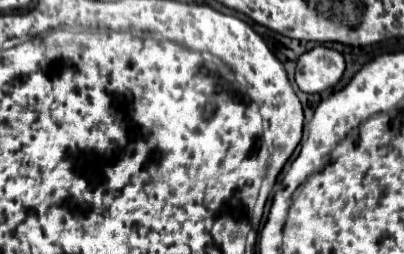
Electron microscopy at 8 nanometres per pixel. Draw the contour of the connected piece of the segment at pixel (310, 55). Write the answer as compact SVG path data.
M318 46L298 58L296 86L308 94L332 90L344 74L344 56L332 48Z

